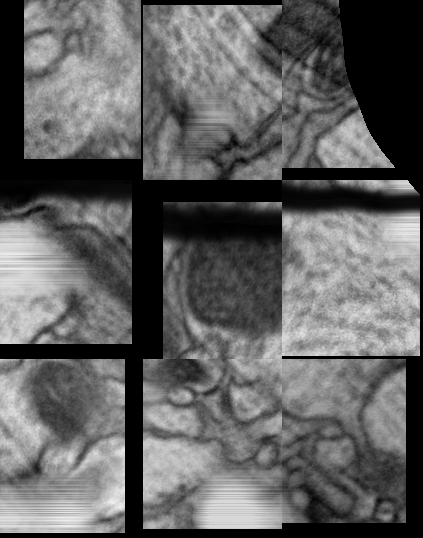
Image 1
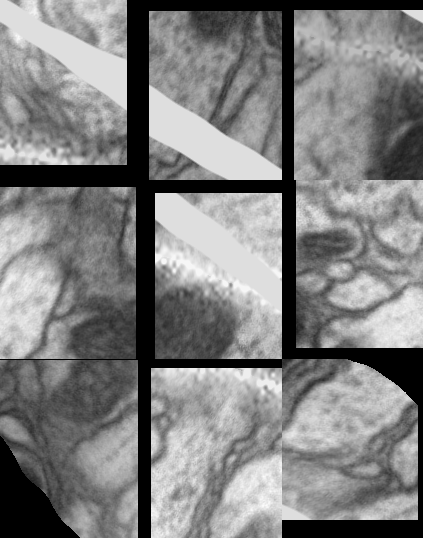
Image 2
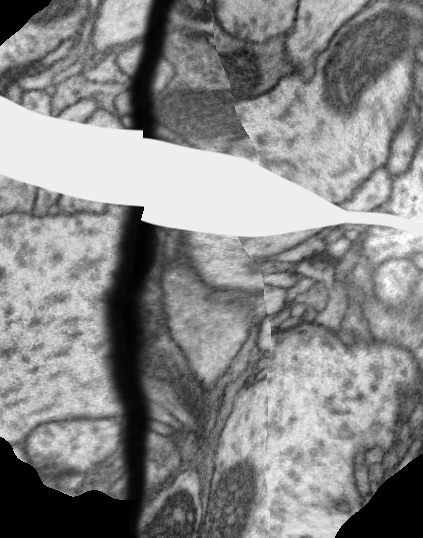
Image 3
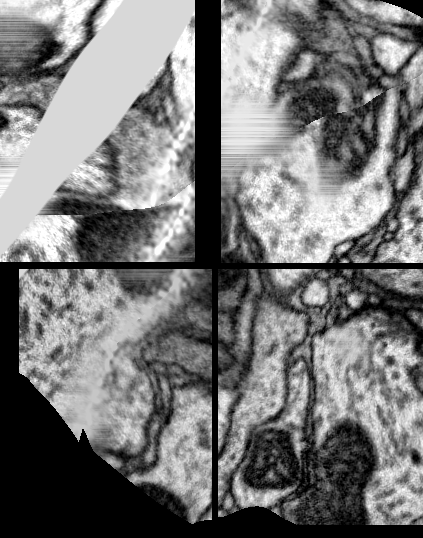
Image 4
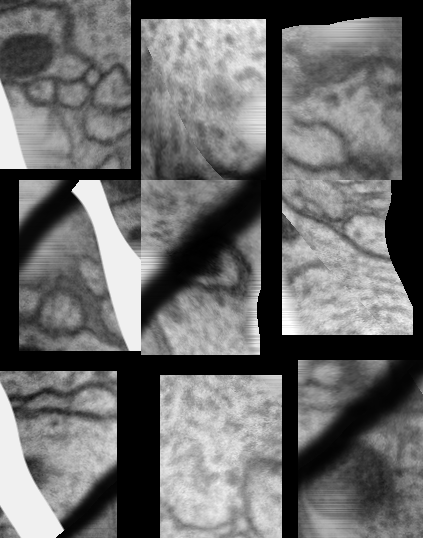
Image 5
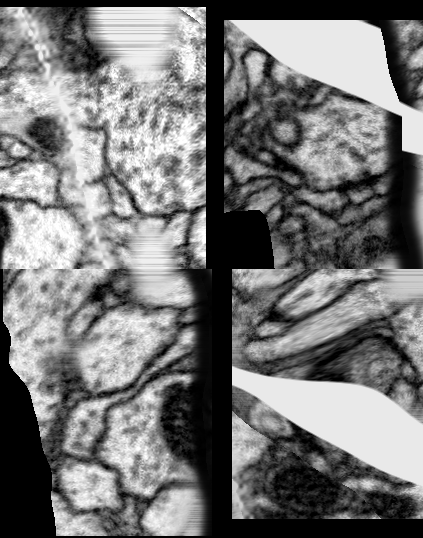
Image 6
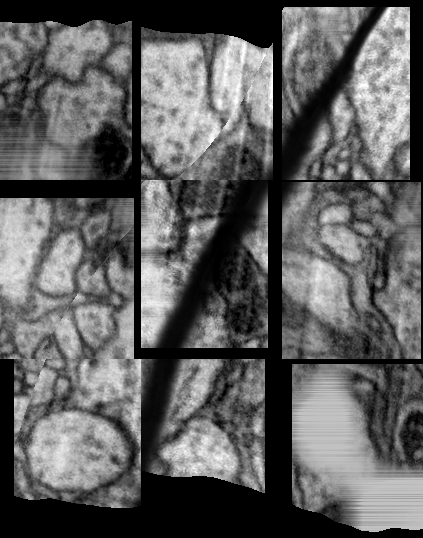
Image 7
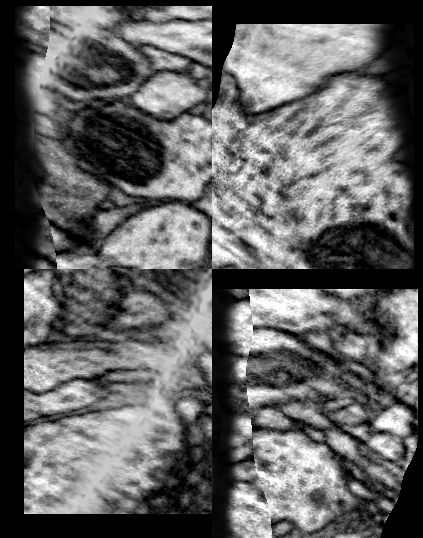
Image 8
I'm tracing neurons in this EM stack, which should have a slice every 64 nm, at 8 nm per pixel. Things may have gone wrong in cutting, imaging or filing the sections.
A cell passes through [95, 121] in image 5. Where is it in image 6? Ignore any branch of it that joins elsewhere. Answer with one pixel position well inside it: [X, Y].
[122, 203]

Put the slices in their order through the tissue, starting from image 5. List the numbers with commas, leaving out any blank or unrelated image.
5, 3, 7, 1, 2, 4, 8, 6

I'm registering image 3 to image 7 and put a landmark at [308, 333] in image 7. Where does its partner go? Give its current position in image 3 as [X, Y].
[165, 385]

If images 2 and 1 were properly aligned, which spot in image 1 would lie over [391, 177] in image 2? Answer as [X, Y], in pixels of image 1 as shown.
[207, 257]

